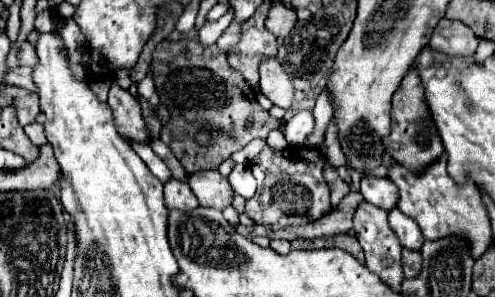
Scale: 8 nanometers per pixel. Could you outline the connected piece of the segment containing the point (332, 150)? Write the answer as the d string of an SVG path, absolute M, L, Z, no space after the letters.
M330 121L325 135L326 155L325 158L335 168L346 163L346 157L341 151L341 146L337 137L337 126Z

